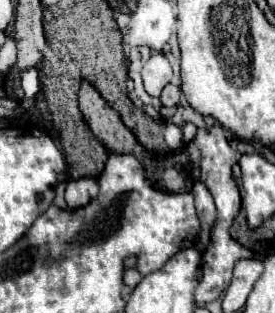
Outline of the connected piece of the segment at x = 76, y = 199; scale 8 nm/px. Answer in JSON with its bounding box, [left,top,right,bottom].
[65,177,99,209]

